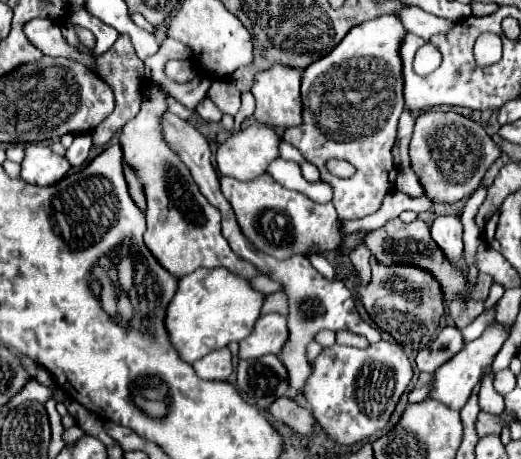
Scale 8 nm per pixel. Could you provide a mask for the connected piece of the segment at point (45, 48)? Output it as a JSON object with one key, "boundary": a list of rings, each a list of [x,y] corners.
{"boundary":[[[32,19],[24,27],[28,41],[38,47],[44,55],[50,57],[70,57],[84,67],[96,71],[96,57],[92,53],[80,53],[76,47],[68,45],[66,39],[60,33],[58,23],[48,21],[48,19]]]}

